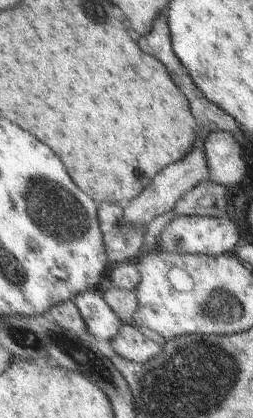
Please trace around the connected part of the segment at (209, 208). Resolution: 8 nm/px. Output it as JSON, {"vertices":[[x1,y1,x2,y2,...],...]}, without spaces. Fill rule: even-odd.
{"vertices":[[207,181,200,183,195,190,191,190,184,198,180,199,174,211,175,217,179,216,205,216,220,218,225,215,225,193,230,192,229,187]]}

